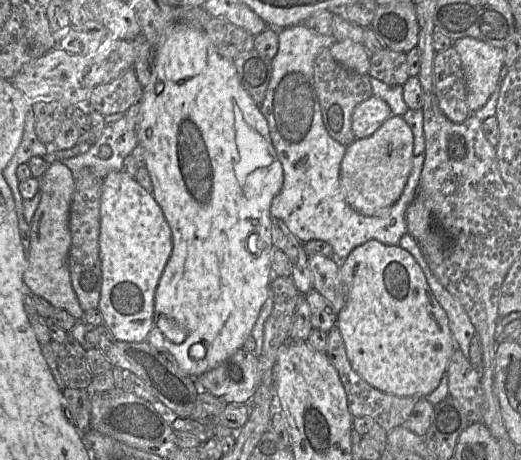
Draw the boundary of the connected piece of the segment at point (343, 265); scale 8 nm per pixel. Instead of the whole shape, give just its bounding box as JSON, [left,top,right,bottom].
[336,240,457,398]

